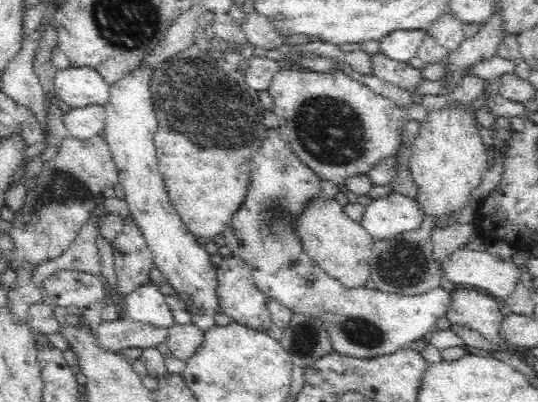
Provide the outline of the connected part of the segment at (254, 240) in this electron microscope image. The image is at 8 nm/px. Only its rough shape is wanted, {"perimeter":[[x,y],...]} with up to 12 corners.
{"perimeter":[[270,130],[223,233],[218,312],[267,331],[267,297],[327,324],[334,351],[387,356],[447,313],[345,286],[288,221],[322,181]]}

